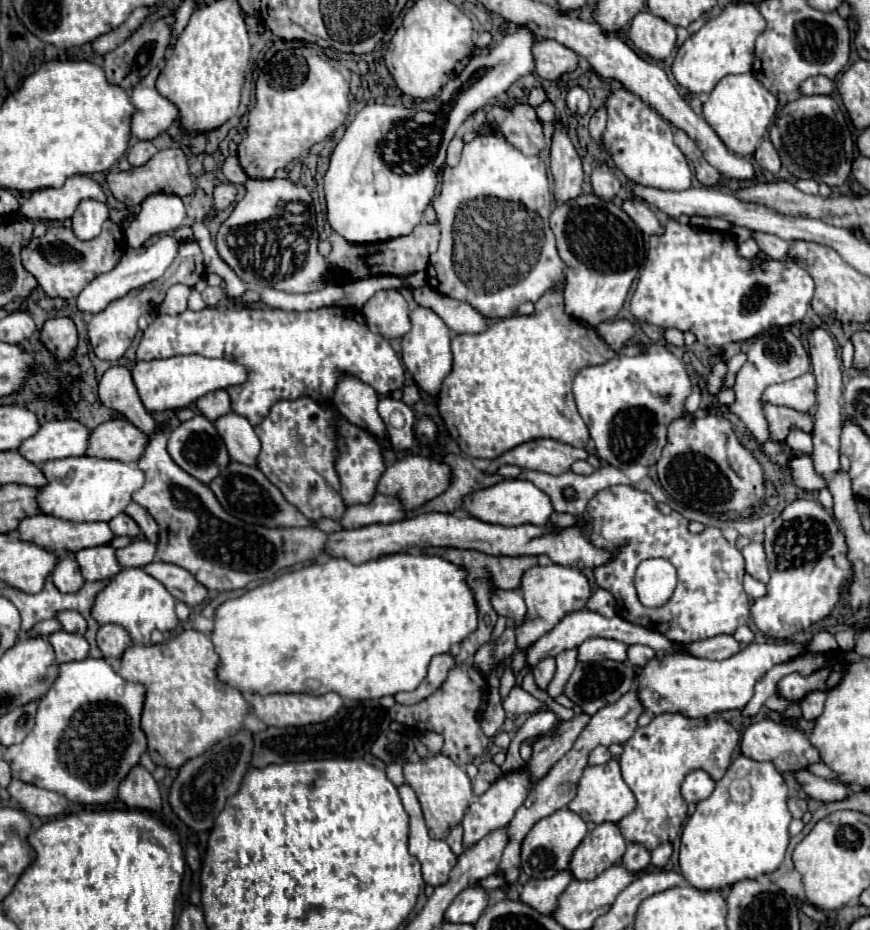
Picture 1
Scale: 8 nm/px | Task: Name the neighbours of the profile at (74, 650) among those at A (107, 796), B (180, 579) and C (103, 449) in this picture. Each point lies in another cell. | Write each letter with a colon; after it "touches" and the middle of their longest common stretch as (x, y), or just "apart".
A: touches (73, 660)
B: apart
C: apart

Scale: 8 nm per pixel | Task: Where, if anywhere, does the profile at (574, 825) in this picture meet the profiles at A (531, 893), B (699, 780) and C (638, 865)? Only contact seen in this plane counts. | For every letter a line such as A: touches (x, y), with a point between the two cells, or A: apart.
A: touches (549, 876)
B: apart
C: apart

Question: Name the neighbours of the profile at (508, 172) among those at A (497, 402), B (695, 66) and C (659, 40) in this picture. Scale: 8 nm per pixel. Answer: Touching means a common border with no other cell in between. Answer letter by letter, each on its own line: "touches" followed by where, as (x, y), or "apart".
A: touches (503, 317)
B: apart
C: apart

